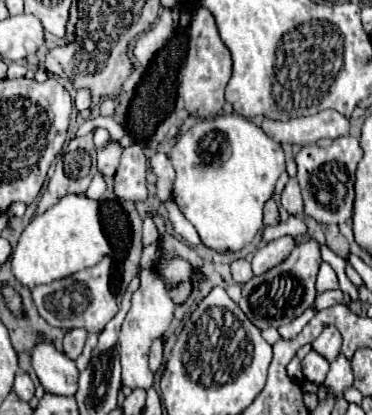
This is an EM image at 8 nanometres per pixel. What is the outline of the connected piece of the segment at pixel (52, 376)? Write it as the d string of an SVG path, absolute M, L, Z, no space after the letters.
M40 343L32 351L32 367L46 393L70 397L78 389L78 369L72 359L58 353L52 345Z

